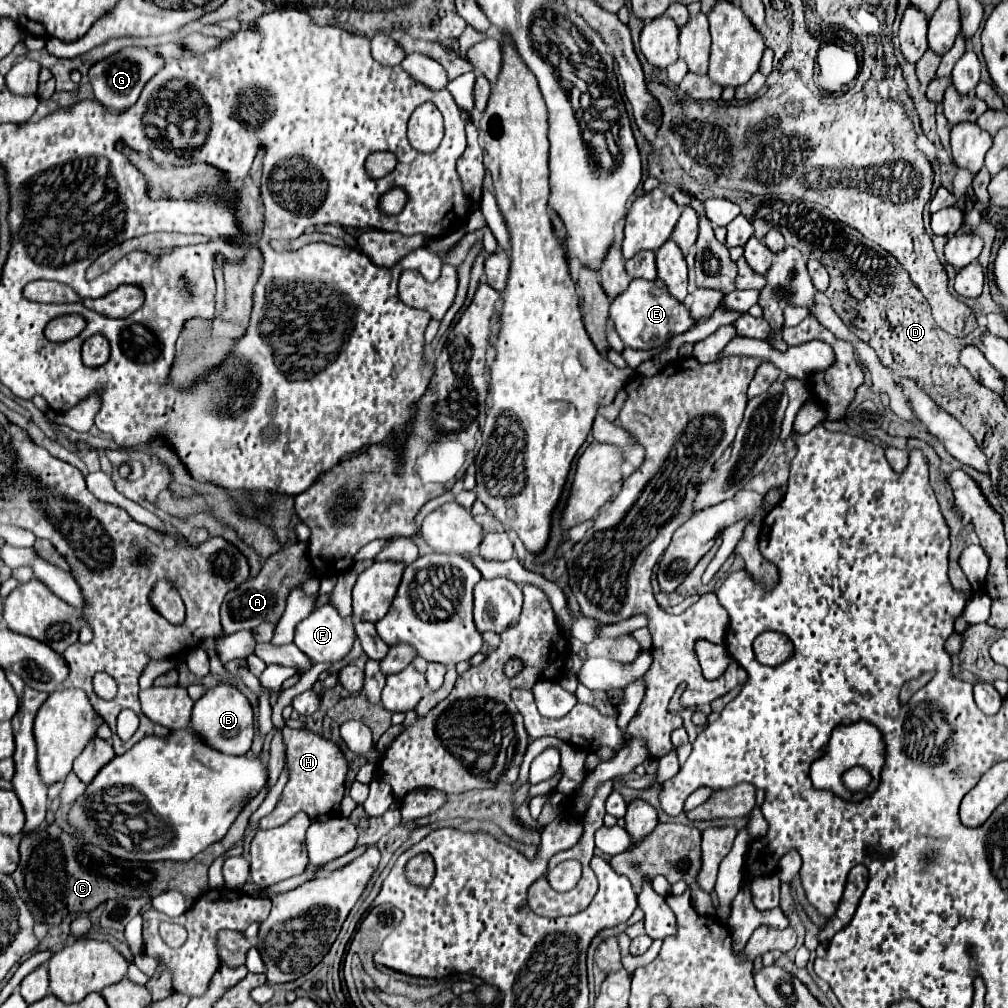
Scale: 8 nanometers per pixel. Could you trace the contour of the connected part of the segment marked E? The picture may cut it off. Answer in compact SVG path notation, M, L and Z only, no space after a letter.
M632 279L628 289L612 301L610 319L614 321L614 327L620 339L624 341L624 345L632 349L660 347L666 341L670 341L674 335L684 333L692 325L690 311L668 293L666 285L660 279L654 281Z

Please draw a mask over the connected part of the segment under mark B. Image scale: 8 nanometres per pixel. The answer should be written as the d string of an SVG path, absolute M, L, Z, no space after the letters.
M220 683L216 687L210 687L192 709L190 719L190 731L198 735L204 743L208 743L212 749L218 749L226 755L244 755L254 739L254 713L248 703L248 699L234 689L232 685Z

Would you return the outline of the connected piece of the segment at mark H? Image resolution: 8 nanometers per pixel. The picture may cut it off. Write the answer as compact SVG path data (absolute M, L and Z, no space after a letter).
M290 727L282 729L282 739L286 745L288 783L274 811L260 819L260 829L272 829L284 825L292 815L300 811L308 813L312 821L340 815L340 801L344 797L344 779L346 779L348 763L342 751L338 749L338 745L308 729L290 729Z

